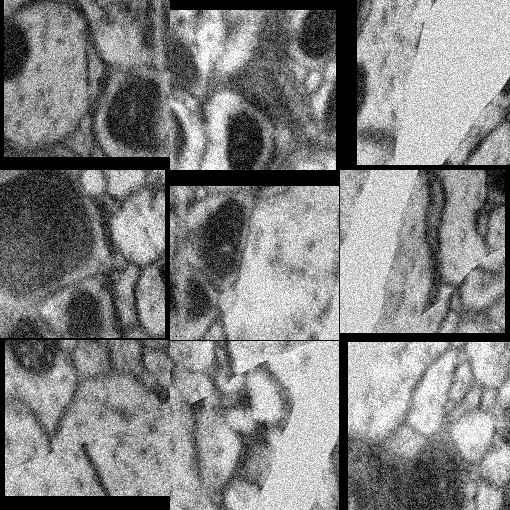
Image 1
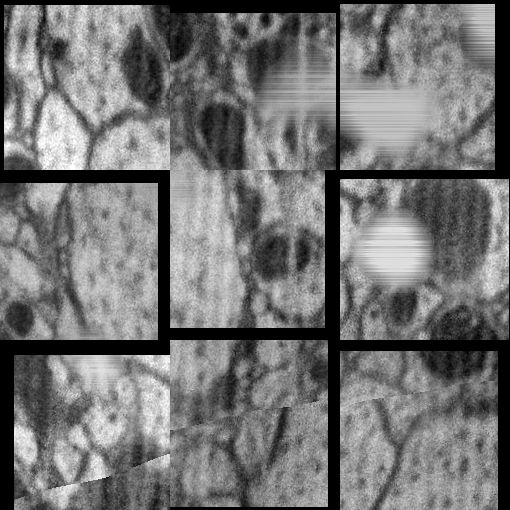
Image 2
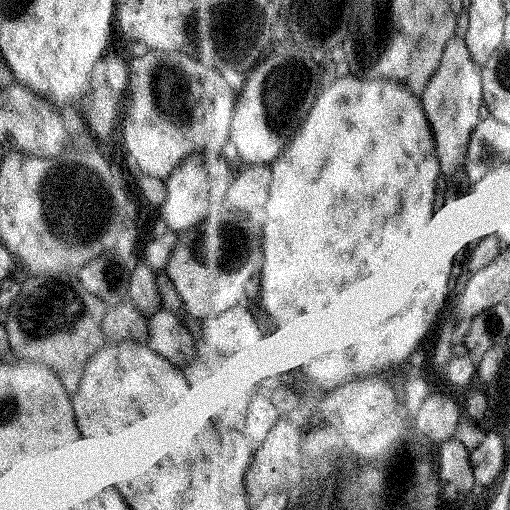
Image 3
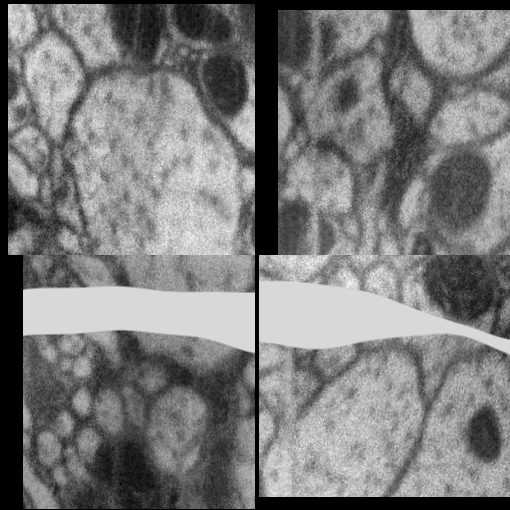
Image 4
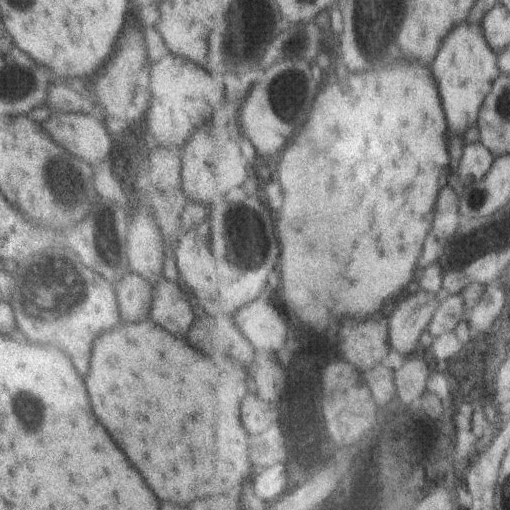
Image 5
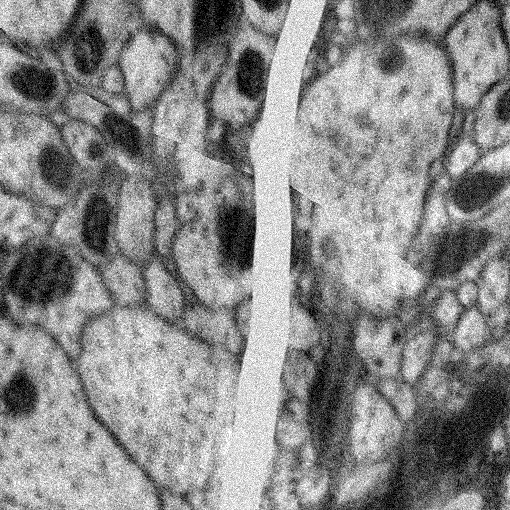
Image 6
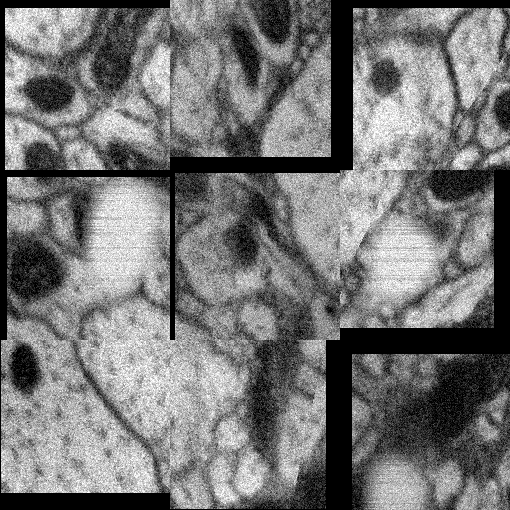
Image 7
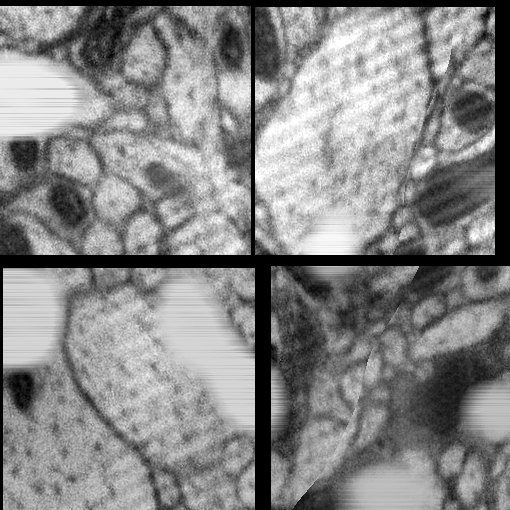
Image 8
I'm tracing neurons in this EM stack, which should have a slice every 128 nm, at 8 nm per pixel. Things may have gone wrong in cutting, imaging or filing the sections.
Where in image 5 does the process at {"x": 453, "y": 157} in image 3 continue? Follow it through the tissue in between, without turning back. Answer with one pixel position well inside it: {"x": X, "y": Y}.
{"x": 467, "y": 67}

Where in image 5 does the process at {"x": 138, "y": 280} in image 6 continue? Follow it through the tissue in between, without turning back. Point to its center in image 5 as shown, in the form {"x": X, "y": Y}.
{"x": 134, "y": 295}

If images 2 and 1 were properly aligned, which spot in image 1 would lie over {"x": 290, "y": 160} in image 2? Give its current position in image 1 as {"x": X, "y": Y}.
{"x": 179, "y": 155}

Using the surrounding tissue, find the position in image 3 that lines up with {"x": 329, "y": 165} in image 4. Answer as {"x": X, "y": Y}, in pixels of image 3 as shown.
{"x": 195, "y": 154}

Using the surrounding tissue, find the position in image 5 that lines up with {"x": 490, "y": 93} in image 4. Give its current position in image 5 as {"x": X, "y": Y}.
{"x": 44, "y": 112}

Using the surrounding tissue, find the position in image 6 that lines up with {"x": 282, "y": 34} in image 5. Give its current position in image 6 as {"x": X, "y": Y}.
{"x": 255, "y": 22}

